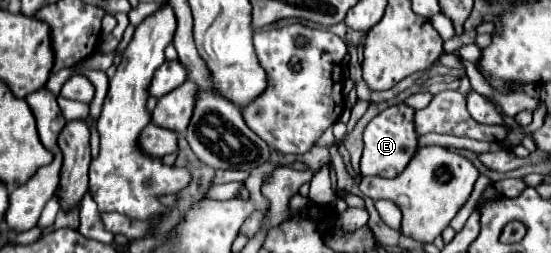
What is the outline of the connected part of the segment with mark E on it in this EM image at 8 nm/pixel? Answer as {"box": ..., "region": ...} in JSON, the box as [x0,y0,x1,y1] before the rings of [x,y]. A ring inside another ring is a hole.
{"box":[360,105,418,177],"region":[[[390,105],[382,115],[376,115],[364,129],[364,153],[360,173],[372,177],[396,177],[404,171],[416,151],[418,135],[414,133],[414,109],[408,105]]]}

